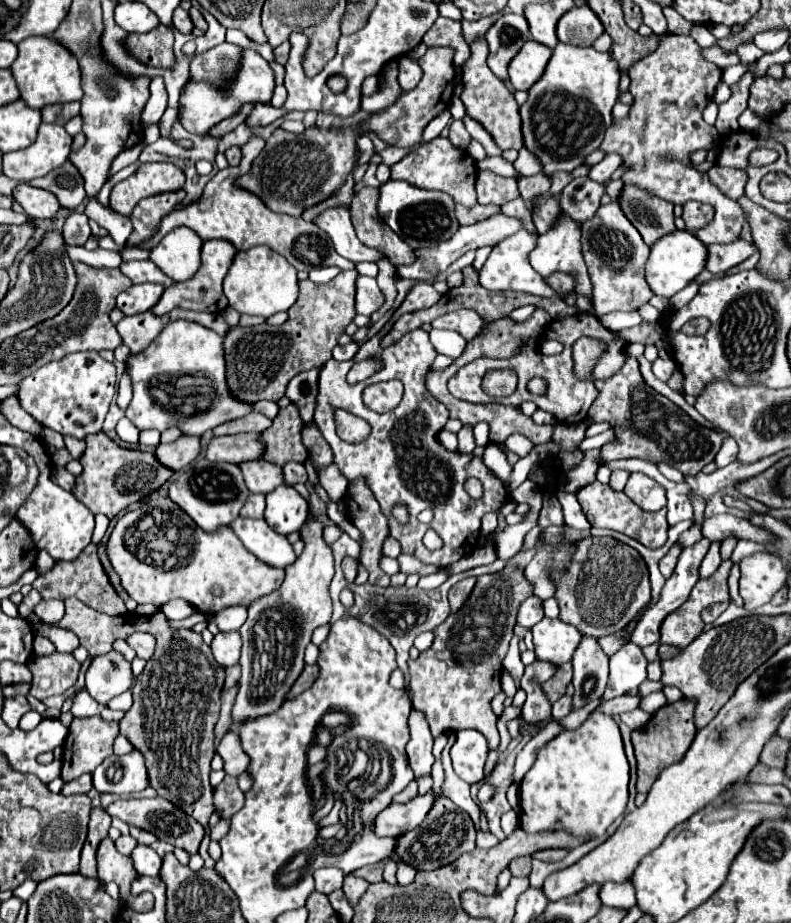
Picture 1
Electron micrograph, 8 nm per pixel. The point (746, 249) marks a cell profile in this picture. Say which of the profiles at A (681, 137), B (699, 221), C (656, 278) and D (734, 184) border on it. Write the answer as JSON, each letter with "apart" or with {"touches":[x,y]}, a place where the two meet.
{"A":{"touches":[722,243]},"B":"apart","C":{"touches":[705,257]},"D":"apart"}

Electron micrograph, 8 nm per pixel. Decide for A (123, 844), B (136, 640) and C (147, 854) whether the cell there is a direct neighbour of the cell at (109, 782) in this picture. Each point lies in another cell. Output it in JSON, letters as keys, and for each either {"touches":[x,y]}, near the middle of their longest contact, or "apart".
{"A":"apart","B":"apart","C":"apart"}

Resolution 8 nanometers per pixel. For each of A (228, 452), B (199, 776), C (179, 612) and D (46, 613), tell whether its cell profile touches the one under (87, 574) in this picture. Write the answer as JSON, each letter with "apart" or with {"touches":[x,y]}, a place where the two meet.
{"A":"apart","B":{"touches":[93,608]},"C":"apart","D":{"touches":[54,599]}}

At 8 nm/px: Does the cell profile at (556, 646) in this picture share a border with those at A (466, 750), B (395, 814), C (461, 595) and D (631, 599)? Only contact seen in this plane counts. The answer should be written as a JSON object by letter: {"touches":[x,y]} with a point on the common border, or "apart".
{"A":"apart","B":"apart","C":"apart","D":{"touches":[572,625]}}

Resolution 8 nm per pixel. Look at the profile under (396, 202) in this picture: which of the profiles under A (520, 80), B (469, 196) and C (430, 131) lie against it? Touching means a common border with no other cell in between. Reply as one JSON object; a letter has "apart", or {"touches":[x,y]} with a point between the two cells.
{"A":"apart","B":{"touches":[424,188]},"C":"apart"}

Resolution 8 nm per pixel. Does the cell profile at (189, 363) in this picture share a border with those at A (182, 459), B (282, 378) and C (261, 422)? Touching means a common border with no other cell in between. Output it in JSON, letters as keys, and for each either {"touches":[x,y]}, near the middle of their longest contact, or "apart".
{"A":{"touches":[191,435]},"B":{"touches":[228,383]},"C":{"touches":[244,416]}}

